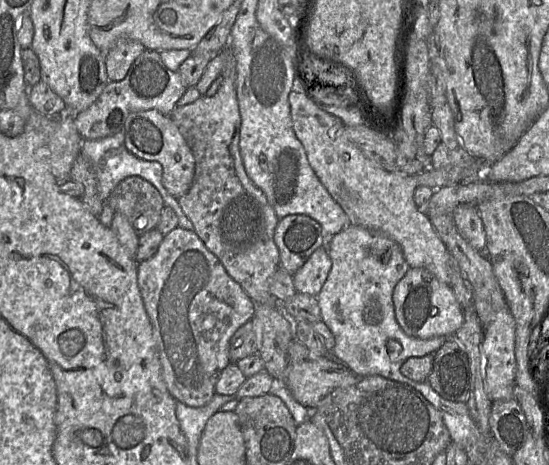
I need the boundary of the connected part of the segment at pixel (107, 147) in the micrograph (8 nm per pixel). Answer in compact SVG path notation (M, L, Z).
M121 131L111 136L97 140L83 140L82 154L91 164L97 175L99 196L102 202L108 200L115 187L125 178L139 176L150 182L160 193L164 204L171 207L179 220L179 227L194 231L194 226L189 218L185 215L176 198L174 198L165 189L162 183L163 168L157 161L143 160L132 154L126 147L124 141L124 132Z

